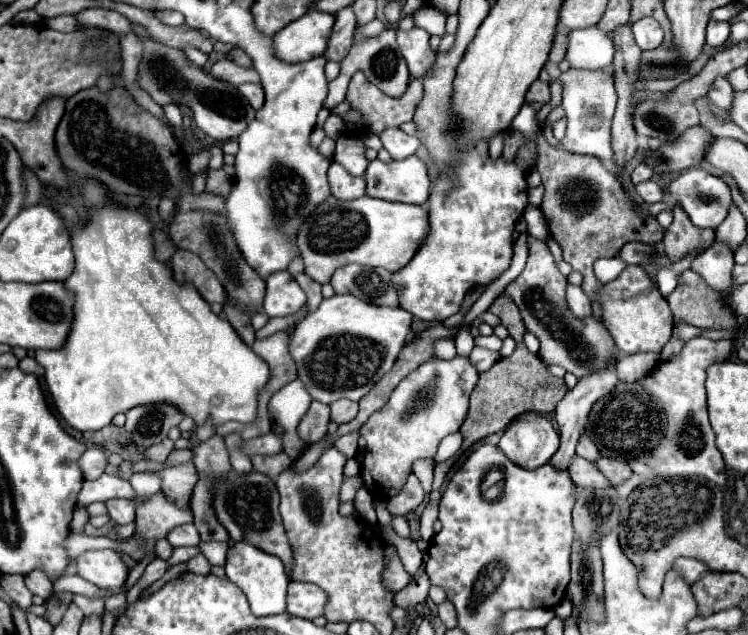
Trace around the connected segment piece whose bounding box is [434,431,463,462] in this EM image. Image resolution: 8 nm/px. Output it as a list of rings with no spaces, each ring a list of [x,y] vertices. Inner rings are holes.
[[[459,431],[445,437],[438,447],[434,458],[435,461],[443,462],[456,455],[461,448],[462,442],[463,436]]]

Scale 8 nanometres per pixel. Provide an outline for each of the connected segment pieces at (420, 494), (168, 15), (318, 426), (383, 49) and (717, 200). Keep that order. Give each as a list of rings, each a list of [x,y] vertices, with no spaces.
[[[412,474],[408,478],[404,490],[388,502],[388,510],[390,510],[390,514],[406,516],[408,512],[414,512],[424,500],[426,500],[426,494],[424,494],[424,490],[420,486],[420,480],[416,478],[416,474]]]
[[[162,10],[158,12],[158,18],[168,24],[168,26],[180,26],[184,24],[184,16],[180,16],[180,12],[168,12],[168,10]]]
[[[314,400],[298,426],[298,434],[306,444],[314,444],[326,436],[328,422],[330,422],[330,406]]]
[[[386,28],[382,30],[380,34],[360,42],[360,44],[354,44],[348,52],[348,56],[342,60],[342,70],[340,70],[340,76],[336,80],[332,80],[328,84],[328,98],[324,102],[324,106],[330,110],[332,106],[338,106],[344,98],[346,98],[346,90],[348,90],[348,84],[350,84],[350,78],[356,74],[356,70],[364,72],[368,82],[372,82],[376,88],[380,88],[384,94],[392,96],[392,98],[400,98],[406,88],[408,88],[408,82],[410,82],[410,74],[408,74],[408,66],[406,66],[406,60],[396,44],[396,32],[392,28]]]
[[[690,168],[684,174],[670,180],[670,184],[666,186],[666,192],[676,200],[678,206],[682,206],[682,210],[688,214],[690,222],[698,228],[716,230],[724,222],[724,218],[728,216],[728,210],[732,204],[730,186],[720,176],[714,176],[702,168]]]

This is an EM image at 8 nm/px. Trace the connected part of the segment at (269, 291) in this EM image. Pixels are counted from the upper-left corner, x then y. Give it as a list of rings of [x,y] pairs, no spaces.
[[[274,272],[266,280],[264,312],[272,316],[292,316],[306,304],[304,290],[296,284],[294,276],[288,272]]]

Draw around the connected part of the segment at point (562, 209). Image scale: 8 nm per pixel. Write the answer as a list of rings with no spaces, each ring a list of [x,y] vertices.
[[[538,134],[538,162],[536,168],[542,174],[542,182],[544,182],[544,198],[540,204],[540,210],[548,222],[548,230],[552,232],[554,240],[560,244],[562,248],[562,256],[564,260],[584,276],[582,282],[582,290],[590,296],[592,300],[592,316],[602,322],[600,318],[600,306],[596,302],[596,292],[598,288],[602,288],[602,284],[596,280],[592,264],[600,258],[600,256],[614,256],[626,242],[642,242],[642,244],[658,244],[664,236],[664,228],[656,222],[656,218],[652,216],[638,216],[632,208],[632,204],[626,200],[626,194],[620,190],[620,182],[616,180],[616,176],[594,156],[582,156],[582,154],[572,154],[566,152],[562,148],[556,148],[552,144],[548,144],[548,140],[544,138],[544,134]]]

